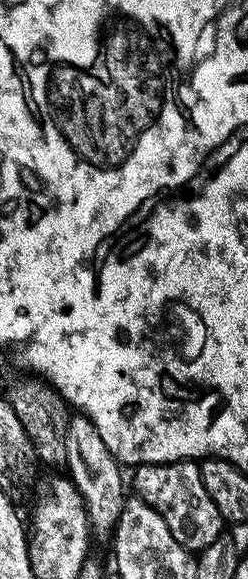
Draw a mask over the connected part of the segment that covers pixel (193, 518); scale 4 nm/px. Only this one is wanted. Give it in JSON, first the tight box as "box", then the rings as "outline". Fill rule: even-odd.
{"box":[132,460,223,551],"outline":[[[196,460],[139,465],[132,473],[132,492],[160,515],[163,523],[167,523],[167,531],[175,535],[175,539],[183,548],[200,551],[223,536],[219,507],[211,503],[211,495],[207,495],[207,487],[203,487],[201,467]]]}

